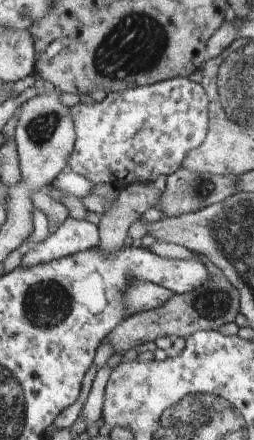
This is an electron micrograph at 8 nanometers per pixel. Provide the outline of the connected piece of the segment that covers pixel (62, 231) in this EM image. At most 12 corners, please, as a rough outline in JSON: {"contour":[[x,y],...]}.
{"contour":[[69,216],[22,264],[43,264],[100,244],[98,225]]}

